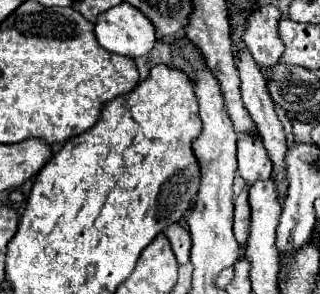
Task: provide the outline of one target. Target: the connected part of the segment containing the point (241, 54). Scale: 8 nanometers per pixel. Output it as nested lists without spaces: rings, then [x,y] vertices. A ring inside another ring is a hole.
[[[240,44],[238,48],[238,72],[240,72],[240,80],[242,80],[242,100],[244,100],[244,106],[248,108],[252,120],[256,122],[258,130],[260,130],[260,136],[262,136],[262,142],[268,150],[268,156],[274,164],[274,180],[276,180],[276,190],[280,196],[286,196],[286,180],[284,180],[284,154],[286,154],[286,136],[284,136],[284,128],[282,124],[278,122],[276,118],[276,112],[274,112],[274,106],[272,106],[272,98],[266,90],[266,78],[262,76],[258,64],[254,62],[252,54],[248,52],[248,48],[244,44]]]

